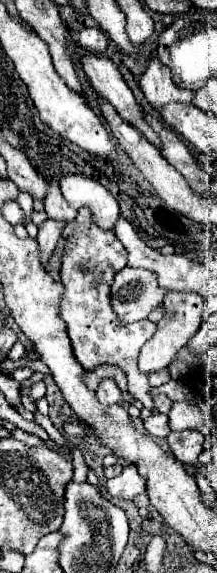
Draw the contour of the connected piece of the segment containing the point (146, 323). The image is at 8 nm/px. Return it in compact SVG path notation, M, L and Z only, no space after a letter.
M79 209L77 219L67 223L63 229L65 249L61 257L60 281L65 285L65 297L61 299L61 319L67 323L67 333L73 345L73 353L77 361L85 369L93 369L97 365L109 363L117 365L127 373L129 393L133 399L141 401L143 407L153 409L153 401L149 397L149 383L147 375L139 371L137 357L139 349L145 341L151 339L157 325L149 319L123 325L109 301L109 289L113 283L113 275L127 265L127 251L123 243L115 237L113 231L105 231L95 225L89 209Z

